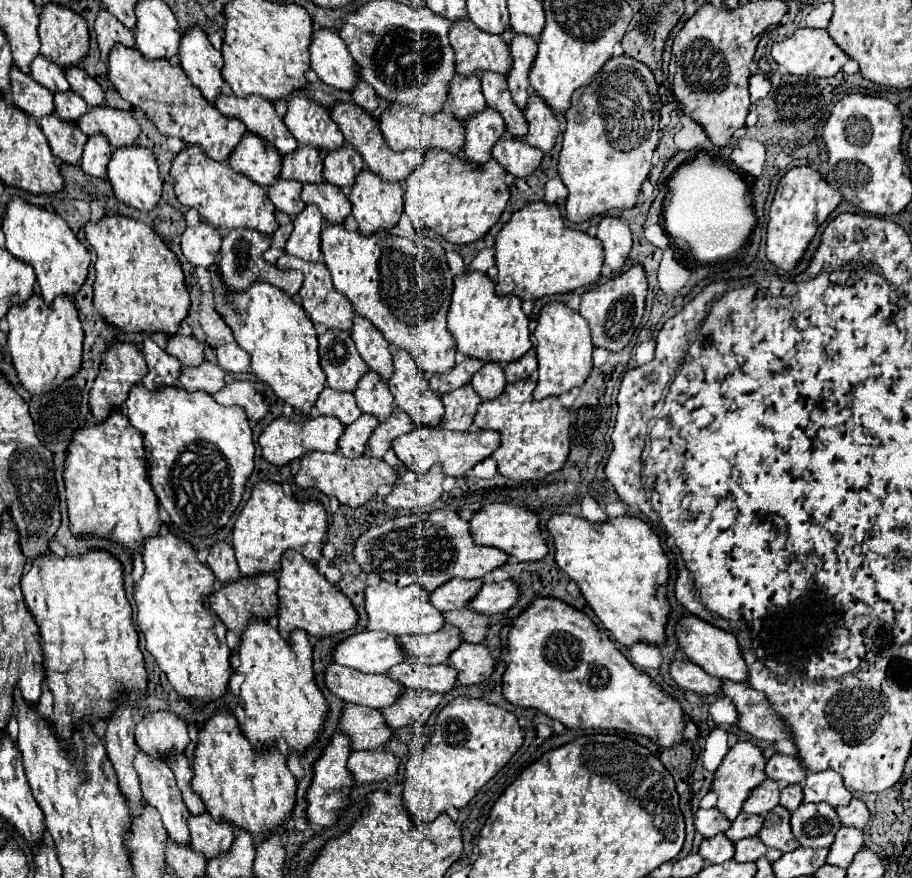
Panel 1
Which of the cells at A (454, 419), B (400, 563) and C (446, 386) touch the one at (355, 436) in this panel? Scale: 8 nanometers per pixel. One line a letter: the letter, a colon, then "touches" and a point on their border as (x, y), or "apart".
A: apart
B: apart
C: apart

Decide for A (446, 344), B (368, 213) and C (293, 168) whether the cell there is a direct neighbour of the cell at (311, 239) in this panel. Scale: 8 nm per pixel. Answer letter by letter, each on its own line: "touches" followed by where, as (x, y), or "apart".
A: touches (320, 241)
B: apart
C: apart

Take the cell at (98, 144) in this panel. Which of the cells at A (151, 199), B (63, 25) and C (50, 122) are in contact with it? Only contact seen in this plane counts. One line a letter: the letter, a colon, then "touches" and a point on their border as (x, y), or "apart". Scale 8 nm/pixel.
A: touches (107, 163)
B: apart
C: touches (82, 150)

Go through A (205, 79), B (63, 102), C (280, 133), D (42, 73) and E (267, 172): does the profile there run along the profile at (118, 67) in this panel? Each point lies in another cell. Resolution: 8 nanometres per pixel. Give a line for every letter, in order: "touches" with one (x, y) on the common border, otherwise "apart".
A: touches (195, 85)
B: apart
C: touches (231, 116)
D: apart
E: touches (236, 145)

